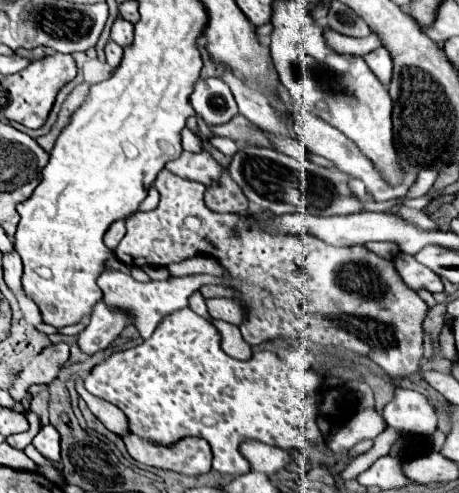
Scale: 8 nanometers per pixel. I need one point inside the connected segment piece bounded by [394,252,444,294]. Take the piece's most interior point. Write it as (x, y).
(418, 277)

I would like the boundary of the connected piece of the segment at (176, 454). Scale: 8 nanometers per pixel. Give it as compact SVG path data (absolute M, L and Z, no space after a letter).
M124 434L122 440L128 454L140 464L186 476L200 476L210 470L210 446L200 438L182 438L170 448L142 442L140 438L134 438L134 434Z

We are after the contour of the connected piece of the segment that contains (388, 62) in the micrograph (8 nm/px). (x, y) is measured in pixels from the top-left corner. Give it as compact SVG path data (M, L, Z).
M378 48L370 54L366 54L364 60L382 84L390 82L390 78L392 78L392 58L390 58L390 52L386 48Z

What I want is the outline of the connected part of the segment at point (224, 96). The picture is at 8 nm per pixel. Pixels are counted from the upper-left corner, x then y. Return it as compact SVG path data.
M218 78L198 80L194 86L194 92L190 96L192 108L196 114L208 124L208 126L220 126L230 122L238 108L234 106L234 98L228 90L228 86Z

